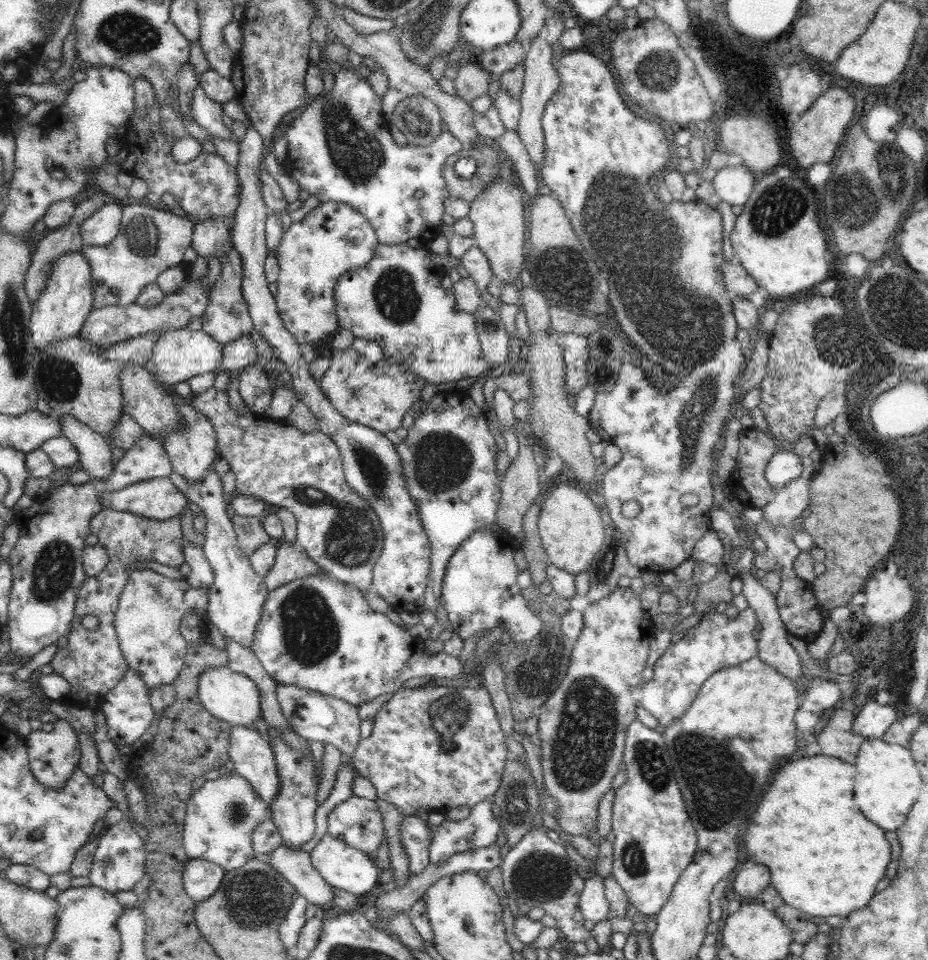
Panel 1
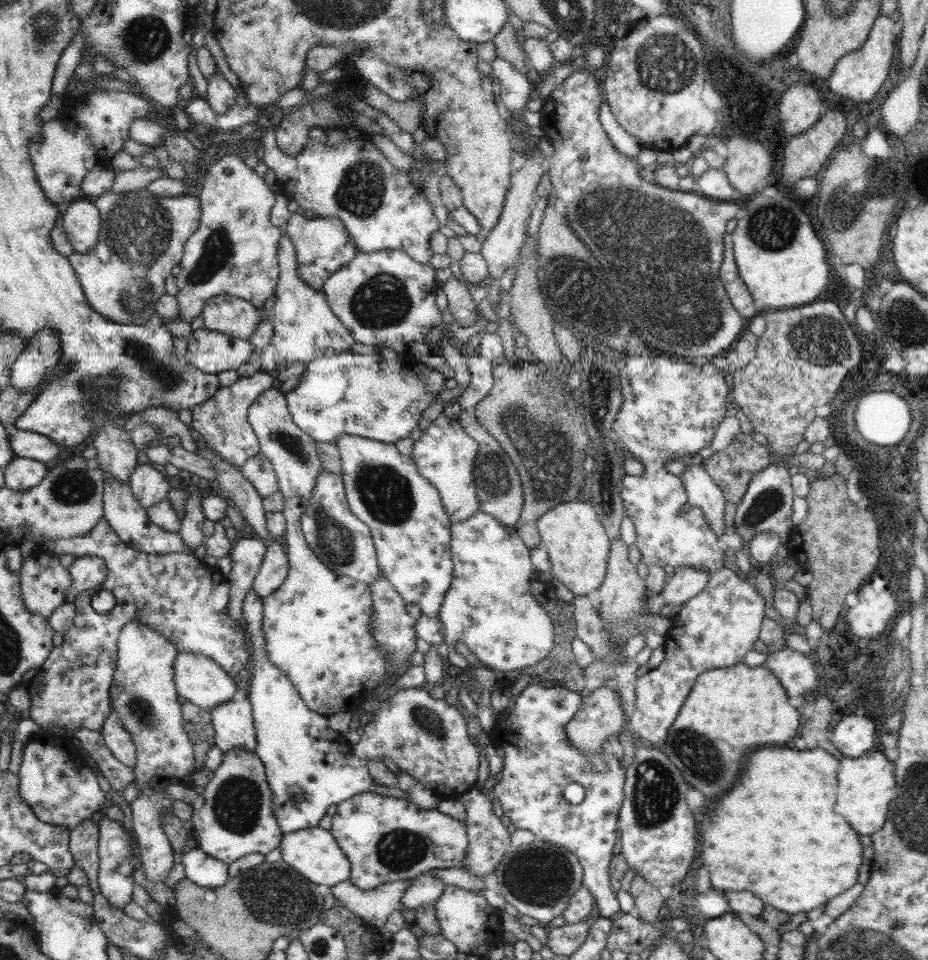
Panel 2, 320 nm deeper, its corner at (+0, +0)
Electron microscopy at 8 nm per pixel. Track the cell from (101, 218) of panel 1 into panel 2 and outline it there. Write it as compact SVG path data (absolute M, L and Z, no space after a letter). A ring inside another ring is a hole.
M74 200L63 214L63 227L76 252L86 252L96 244L100 232L100 213L95 203Z

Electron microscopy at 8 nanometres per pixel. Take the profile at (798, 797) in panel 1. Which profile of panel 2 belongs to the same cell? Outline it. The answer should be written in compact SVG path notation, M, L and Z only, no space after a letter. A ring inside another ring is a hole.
M764 748L748 756L740 782L708 812L702 822L700 856L708 868L712 887L719 892L750 890L765 904L791 914L826 906L830 898L854 886L862 848L858 834L832 808L836 804L836 772L840 762L828 752Z

